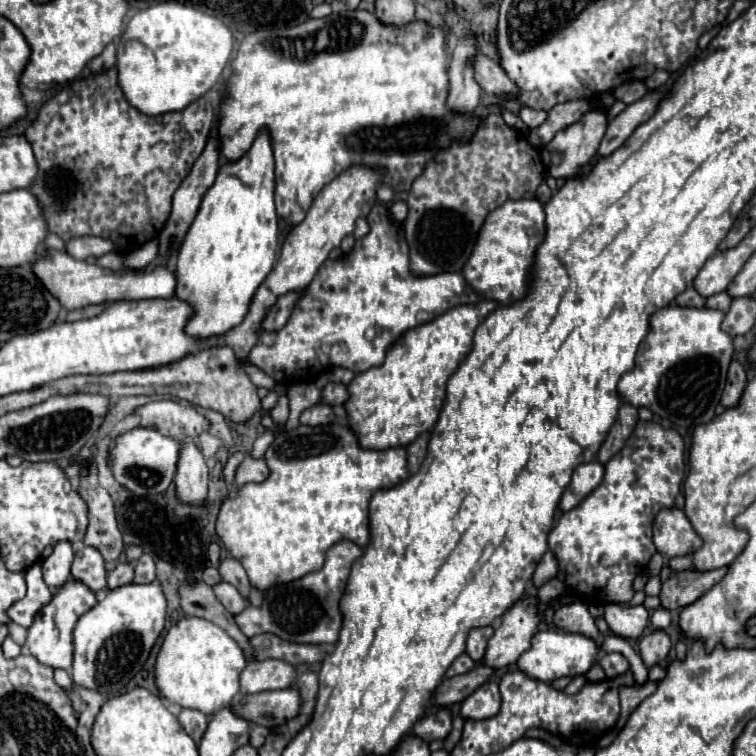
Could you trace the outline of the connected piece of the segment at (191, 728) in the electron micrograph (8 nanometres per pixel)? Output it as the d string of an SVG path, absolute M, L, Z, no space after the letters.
M184 708L178 714L178 720L182 722L182 726L190 734L190 738L198 744L200 738L202 738L202 734L204 734L204 730L206 730L206 726L208 726L208 716L202 714L200 710L186 710Z

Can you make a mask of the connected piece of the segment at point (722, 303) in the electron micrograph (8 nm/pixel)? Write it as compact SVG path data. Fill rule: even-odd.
M720 292L720 294L714 294L714 296L706 298L706 308L726 312L730 308L730 302L732 302L732 298L726 292Z

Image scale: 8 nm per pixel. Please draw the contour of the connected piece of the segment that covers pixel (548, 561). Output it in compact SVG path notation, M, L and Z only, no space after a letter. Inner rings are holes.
M546 552L546 554L542 556L542 560L540 560L534 576L532 576L532 582L534 582L536 588L540 588L540 586L546 584L548 580L556 578L556 574L558 574L558 562L556 562L556 558L554 558L552 552Z

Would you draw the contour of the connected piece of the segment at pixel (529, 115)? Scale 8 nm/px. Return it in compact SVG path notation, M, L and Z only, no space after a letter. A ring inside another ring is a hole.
M524 108L520 112L520 118L522 122L528 126L528 128L536 128L544 123L547 118L547 113L544 110L532 110L532 108Z

